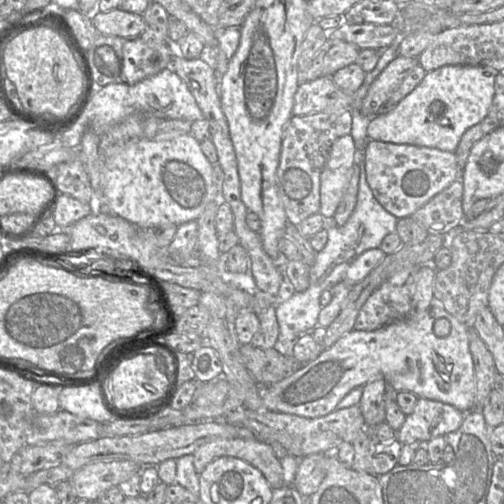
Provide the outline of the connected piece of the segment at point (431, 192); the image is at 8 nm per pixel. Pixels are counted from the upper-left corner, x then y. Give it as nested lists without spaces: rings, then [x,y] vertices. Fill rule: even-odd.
[[[368,140],[364,157],[366,180],[374,197],[397,219],[411,216],[461,176],[454,152],[431,147]]]

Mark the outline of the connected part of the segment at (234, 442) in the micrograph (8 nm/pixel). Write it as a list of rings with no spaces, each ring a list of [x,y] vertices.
[[[234,438],[234,439],[215,439],[201,445],[194,453],[194,468],[195,471],[200,475],[205,467],[214,459],[221,456],[232,456],[239,459],[242,459],[257,469],[259,469],[264,477],[266,478],[270,487],[274,489],[279,489],[284,486],[284,476],[283,468],[280,463],[280,456],[288,453],[280,453],[272,444],[265,441],[254,439],[243,439],[243,438]]]

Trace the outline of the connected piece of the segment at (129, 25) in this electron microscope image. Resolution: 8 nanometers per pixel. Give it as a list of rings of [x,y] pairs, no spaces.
[[[121,8],[107,12],[95,10],[90,14],[93,25],[102,35],[136,38],[145,30],[145,21],[142,15],[127,12]]]

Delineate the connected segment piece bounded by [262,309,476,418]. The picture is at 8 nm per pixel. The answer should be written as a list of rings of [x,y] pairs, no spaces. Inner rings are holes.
[[[427,309],[374,331],[352,330],[344,334],[315,360],[302,364],[281,381],[262,387],[263,408],[306,418],[318,418],[336,410],[338,403],[353,389],[363,387],[371,380],[384,379],[392,393],[409,391],[418,398],[449,404],[464,413],[472,411],[475,408],[476,384],[469,348],[470,326],[449,315],[451,331],[446,337],[438,337],[433,328],[435,320],[441,318],[444,317],[434,318]]]

